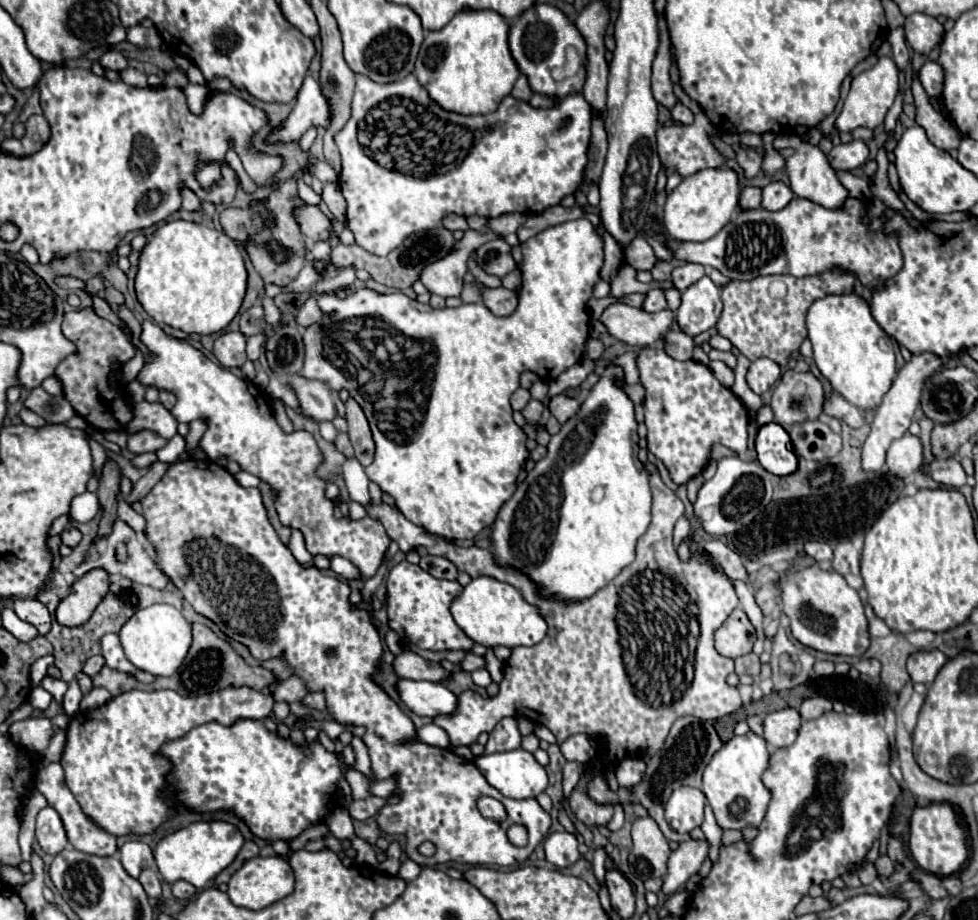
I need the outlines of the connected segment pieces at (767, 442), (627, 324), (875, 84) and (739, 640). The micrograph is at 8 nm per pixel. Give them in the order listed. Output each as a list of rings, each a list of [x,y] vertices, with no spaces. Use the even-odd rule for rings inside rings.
[[[771,421],[767,425],[759,427],[757,439],[755,439],[757,459],[759,463],[775,475],[791,475],[797,471],[797,457],[791,449],[791,439],[787,431]]]
[[[613,303],[601,313],[599,321],[605,325],[611,339],[633,347],[647,347],[665,337],[673,313],[669,309],[647,313],[625,303]]]
[[[879,57],[871,69],[855,75],[851,81],[851,91],[845,99],[843,111],[835,121],[835,131],[829,137],[835,137],[841,131],[853,131],[855,127],[875,129],[877,125],[881,125],[889,107],[895,101],[897,91],[899,91],[899,79],[897,77],[899,77],[899,69],[891,57]]]
[[[735,609],[715,631],[715,649],[723,657],[735,659],[747,655],[751,653],[753,643],[755,643],[755,627],[741,609]]]

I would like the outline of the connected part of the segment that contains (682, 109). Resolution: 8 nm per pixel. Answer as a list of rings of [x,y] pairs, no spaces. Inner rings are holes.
[[[677,99],[677,103],[675,103],[675,107],[671,109],[671,115],[673,115],[675,121],[679,121],[679,123],[683,123],[683,125],[691,125],[691,123],[693,123],[693,113],[691,113],[691,109],[687,109],[679,99]]]

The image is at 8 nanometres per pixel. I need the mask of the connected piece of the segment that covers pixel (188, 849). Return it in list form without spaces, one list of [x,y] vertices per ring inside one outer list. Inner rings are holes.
[[[199,821],[199,823],[191,823],[189,827],[163,837],[153,851],[153,857],[155,857],[155,865],[157,865],[161,879],[167,881],[169,885],[183,879],[195,885],[197,889],[205,889],[207,883],[211,883],[215,875],[221,873],[235,859],[241,845],[243,845],[243,837],[237,831],[237,827],[233,827],[231,823]]]

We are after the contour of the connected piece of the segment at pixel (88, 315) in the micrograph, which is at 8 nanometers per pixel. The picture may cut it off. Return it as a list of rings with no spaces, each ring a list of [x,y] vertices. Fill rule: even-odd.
[[[77,309],[65,313],[63,335],[77,345],[77,353],[69,355],[57,367],[57,377],[63,383],[65,399],[73,409],[95,429],[111,431],[123,429],[131,421],[131,405],[123,389],[109,387],[107,377],[115,365],[123,365],[133,357],[133,347],[125,333],[107,319],[101,319],[93,309]]]

